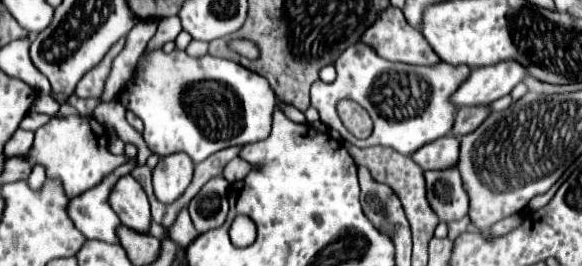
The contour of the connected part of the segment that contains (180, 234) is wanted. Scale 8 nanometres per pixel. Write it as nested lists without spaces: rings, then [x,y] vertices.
[[[187,209],[180,211],[177,221],[175,221],[173,227],[169,229],[169,235],[171,235],[171,239],[173,239],[177,245],[181,245],[183,249],[199,235],[197,229],[193,227],[193,223],[191,223],[191,217],[189,213],[187,213]]]

